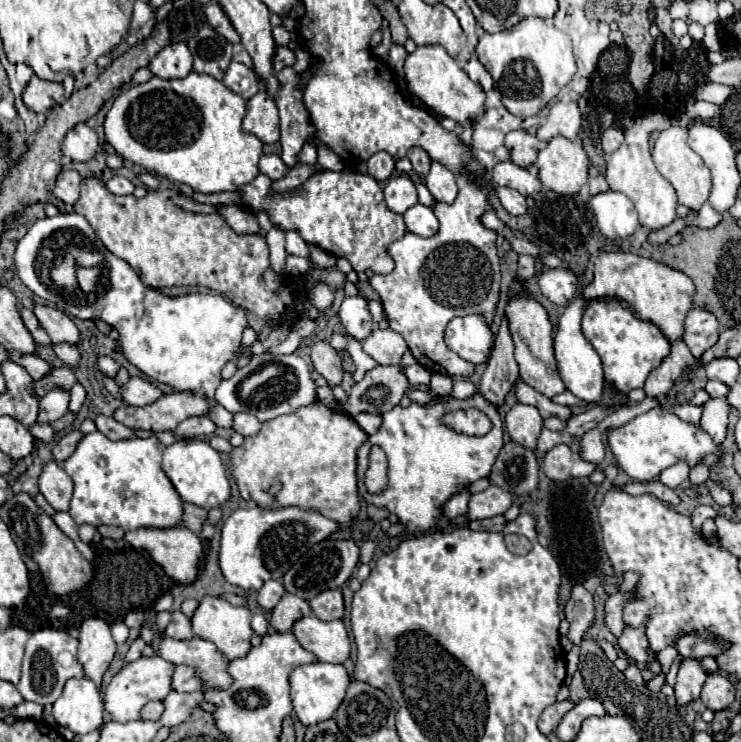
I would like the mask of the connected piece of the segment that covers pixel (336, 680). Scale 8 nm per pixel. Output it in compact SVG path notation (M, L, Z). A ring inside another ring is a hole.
M312 662L306 666L298 666L290 674L290 698L294 704L294 712L304 726L312 726L324 722L334 716L340 702L344 700L344 692L350 684L350 678L340 664L326 664L326 662Z

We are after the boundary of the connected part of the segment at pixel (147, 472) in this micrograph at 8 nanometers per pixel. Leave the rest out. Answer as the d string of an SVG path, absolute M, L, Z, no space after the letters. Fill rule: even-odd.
M92 432L82 436L74 454L64 462L66 474L74 482L74 496L70 502L70 516L76 524L112 524L124 530L136 528L172 528L180 524L182 518L182 500L160 468L160 460L164 454L164 446L156 436L152 438L132 438L132 440L108 440L102 432Z

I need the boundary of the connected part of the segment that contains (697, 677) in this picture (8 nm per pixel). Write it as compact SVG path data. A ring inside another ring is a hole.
M686 658L678 670L678 680L674 686L676 700L680 704L688 704L700 698L700 690L706 682L708 674L700 664L700 658Z

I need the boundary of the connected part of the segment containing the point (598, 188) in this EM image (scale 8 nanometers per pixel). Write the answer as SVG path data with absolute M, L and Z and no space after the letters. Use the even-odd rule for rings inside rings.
M592 166L592 168L590 168L590 194L596 196L596 194L606 192L606 190L608 190L608 182L606 182L606 178Z

